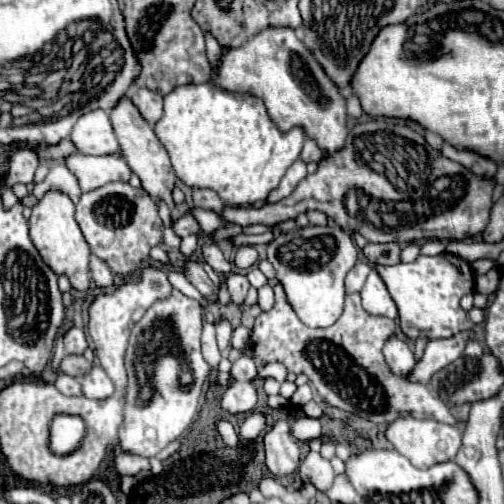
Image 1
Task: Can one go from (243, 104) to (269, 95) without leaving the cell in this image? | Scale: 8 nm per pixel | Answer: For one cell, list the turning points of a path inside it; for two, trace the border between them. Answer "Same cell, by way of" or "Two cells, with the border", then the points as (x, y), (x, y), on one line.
Two cells, with the border (212, 80), (218, 87), (226, 91), (249, 93), (254, 95), (254, 97), (258, 97), (266, 106), (268, 115), (276, 124), (276, 127), (283, 133)

